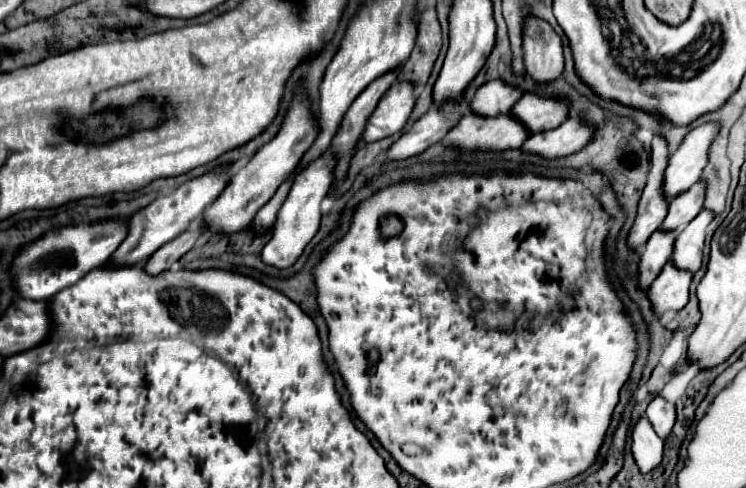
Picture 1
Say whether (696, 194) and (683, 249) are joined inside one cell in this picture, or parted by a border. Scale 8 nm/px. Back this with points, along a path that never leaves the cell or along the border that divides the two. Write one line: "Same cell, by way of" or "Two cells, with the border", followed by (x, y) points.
Two cells, with the border (676, 234), (679, 234), (691, 221), (693, 221), (693, 219), (695, 219), (695, 217), (697, 217), (697, 215), (699, 215), (699, 213), (703, 209)

